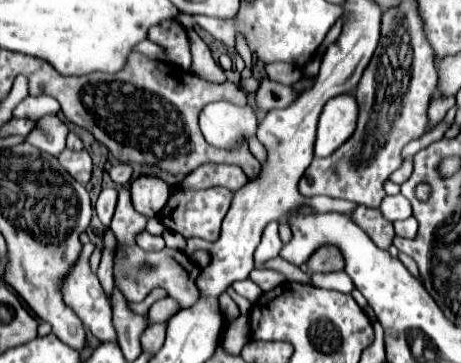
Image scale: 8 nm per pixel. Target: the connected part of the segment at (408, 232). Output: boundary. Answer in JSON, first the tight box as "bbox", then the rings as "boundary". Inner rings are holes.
{"bbox":[394,217,418,239],"boundary":[[[408,217],[404,221],[394,221],[394,231],[396,231],[398,237],[412,239],[418,233],[418,221],[414,217]]]}

